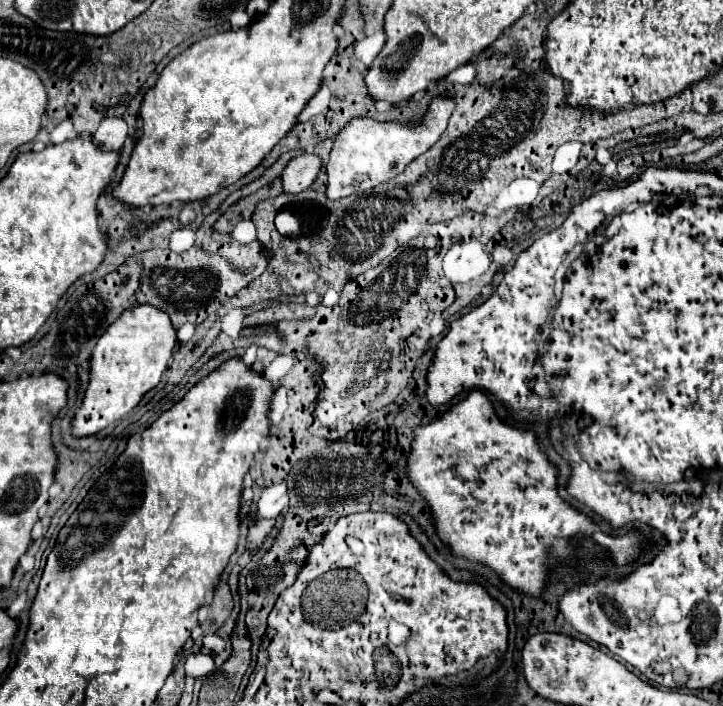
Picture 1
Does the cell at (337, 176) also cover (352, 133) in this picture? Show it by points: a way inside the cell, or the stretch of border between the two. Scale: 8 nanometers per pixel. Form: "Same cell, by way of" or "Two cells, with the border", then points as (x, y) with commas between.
Same cell, by way of (345, 155)

